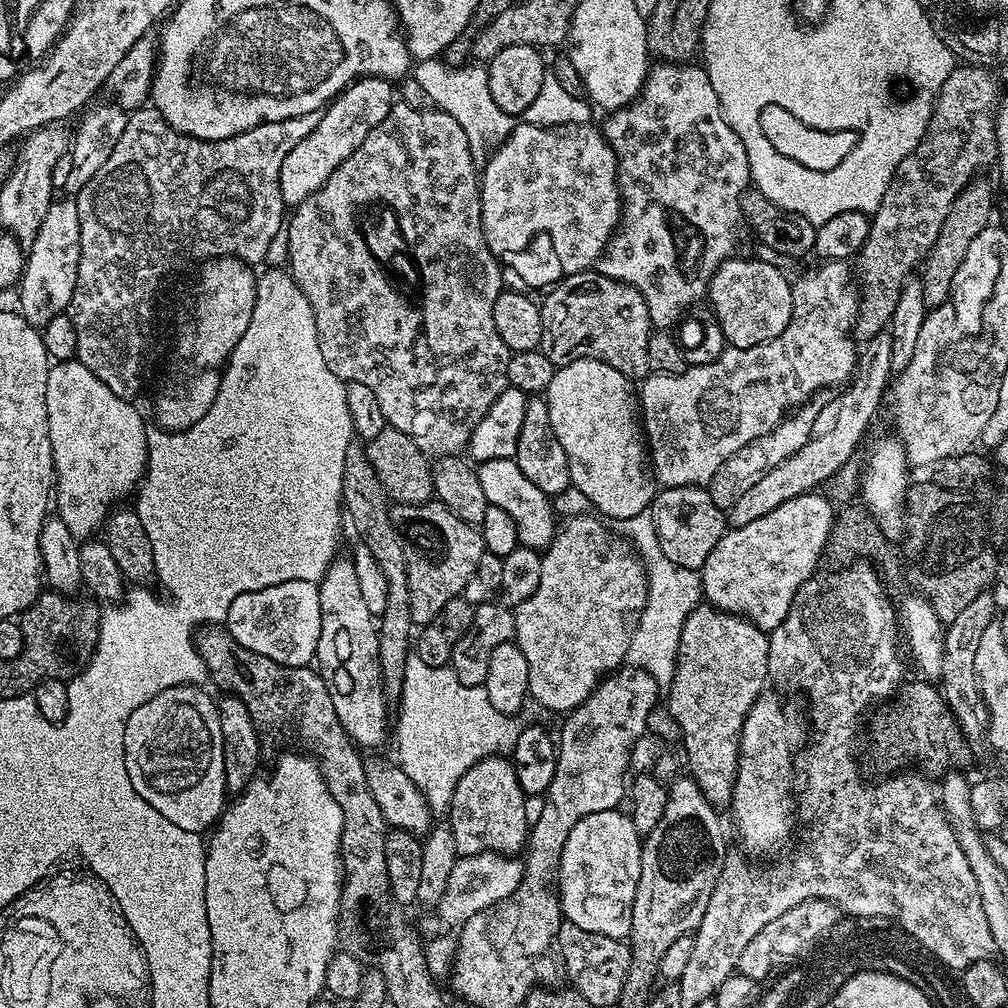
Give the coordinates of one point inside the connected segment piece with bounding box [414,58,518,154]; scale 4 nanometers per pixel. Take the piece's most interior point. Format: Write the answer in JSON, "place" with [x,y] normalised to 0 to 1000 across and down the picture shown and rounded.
{"place":[460,92]}

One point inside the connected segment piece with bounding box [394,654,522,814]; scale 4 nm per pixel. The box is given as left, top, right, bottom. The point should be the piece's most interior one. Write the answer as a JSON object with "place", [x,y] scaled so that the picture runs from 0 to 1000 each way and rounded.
{"place":[441,720]}

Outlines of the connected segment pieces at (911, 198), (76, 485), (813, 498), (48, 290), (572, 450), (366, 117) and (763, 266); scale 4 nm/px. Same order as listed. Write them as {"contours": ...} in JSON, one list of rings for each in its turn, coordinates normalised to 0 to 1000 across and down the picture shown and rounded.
{"contours":[[[[960,65],[964,67],[945,66],[944,72],[935,81],[935,89],[929,94],[929,103],[923,113],[923,121],[919,125],[919,133],[895,157],[883,185],[879,185],[879,192],[875,192],[875,200],[869,210],[864,211],[865,223],[863,232],[851,251],[851,289],[853,291],[853,307],[849,313],[847,333],[850,338],[860,339],[872,329],[884,322],[887,304],[891,304],[891,296],[895,292],[895,284],[906,273],[905,265],[912,263],[921,249],[931,237],[931,228],[935,228],[935,220],[938,220],[938,212],[942,212],[942,204],[946,204],[946,196],[954,192],[954,188],[963,179],[969,178],[975,163],[984,163],[988,158],[988,112],[994,102],[992,83],[983,75],[976,65]]],[[[77,356],[56,359],[49,364],[48,378],[46,379],[46,407],[48,408],[48,426],[50,427],[50,442],[52,443],[52,466],[54,469],[54,508],[55,511],[65,520],[65,525],[76,538],[82,538],[94,533],[102,525],[103,518],[107,514],[108,508],[120,499],[122,492],[130,493],[136,487],[137,481],[143,475],[143,465],[147,462],[147,430],[148,426],[143,425],[143,417],[139,414],[137,406],[131,402],[130,396],[113,391],[101,375],[97,375]]],[[[807,486],[792,494],[784,494],[784,498],[776,498],[776,502],[764,506],[764,510],[756,510],[756,514],[749,518],[735,524],[723,523],[712,542],[704,546],[704,554],[700,554],[697,563],[693,564],[697,594],[706,602],[740,613],[753,623],[765,625],[772,622],[780,609],[784,609],[784,601],[794,582],[811,566],[810,559],[813,551],[818,551],[821,531],[825,529],[825,500],[812,489]]],[[[53,197],[46,208],[46,216],[42,216],[42,224],[38,224],[38,236],[34,236],[32,245],[27,249],[24,259],[24,270],[20,273],[18,291],[20,303],[18,309],[24,318],[33,321],[37,327],[43,326],[50,315],[58,315],[66,311],[69,296],[73,292],[73,284],[77,280],[77,256],[79,255],[79,225],[77,224],[77,204],[74,197]]],[[[570,357],[553,364],[542,396],[546,407],[546,423],[550,423],[550,431],[554,438],[558,438],[558,446],[562,446],[566,483],[572,484],[579,491],[580,497],[586,503],[588,500],[592,504],[588,505],[604,517],[618,518],[642,509],[651,494],[653,477],[647,467],[643,441],[637,436],[633,389],[628,378],[596,357]]],[[[358,75],[350,79],[336,95],[332,96],[317,111],[317,120],[288,153],[284,153],[284,161],[280,161],[278,170],[278,195],[282,197],[283,203],[293,204],[300,201],[308,192],[312,192],[321,183],[323,177],[339,162],[387,113],[391,102],[391,83],[388,78],[379,75]]],[[[719,258],[706,275],[701,297],[706,298],[708,319],[728,345],[752,343],[772,335],[786,314],[786,282],[758,258]]]]}

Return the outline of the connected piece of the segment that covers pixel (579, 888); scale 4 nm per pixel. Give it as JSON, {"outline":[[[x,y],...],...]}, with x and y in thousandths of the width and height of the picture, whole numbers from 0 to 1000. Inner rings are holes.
{"outline":[[[606,802],[586,806],[575,813],[569,823],[565,823],[565,831],[562,831],[554,862],[554,870],[556,869],[554,892],[556,904],[563,916],[569,918],[570,921],[603,929],[606,933],[618,934],[626,930],[629,887],[633,883],[633,871],[637,863],[636,836],[637,827],[629,819],[622,805]]]}

